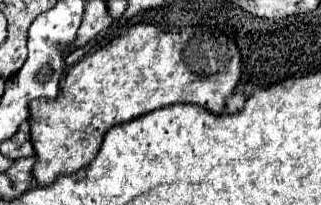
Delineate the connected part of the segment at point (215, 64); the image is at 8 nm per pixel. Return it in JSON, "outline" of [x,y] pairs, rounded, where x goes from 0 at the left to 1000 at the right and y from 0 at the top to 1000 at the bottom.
{"outline":[[[417,122],[393,171],[355,190],[299,259],[262,278],[212,337],[181,473],[125,483],[93,502],[93,688],[106,717],[112,795],[100,863],[125,902],[156,902],[181,854],[231,844],[274,805],[330,659],[355,610],[399,600],[461,541],[536,512],[536,502],[604,502],[648,532],[667,561],[698,551],[698,483],[729,454],[748,395],[748,249],[735,210],[698,161],[654,132],[567,132],[542,161],[505,161],[480,122]]]}

